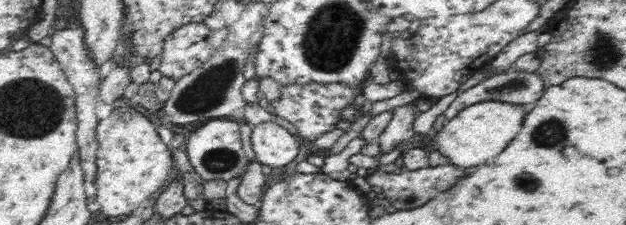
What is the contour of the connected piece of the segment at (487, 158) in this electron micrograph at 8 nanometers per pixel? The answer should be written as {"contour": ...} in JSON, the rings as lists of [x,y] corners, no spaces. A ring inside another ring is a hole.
{"contour":[[[498,101],[478,102],[458,113],[432,139],[431,150],[438,150],[459,168],[475,168],[491,162],[516,138],[530,107]]]}

